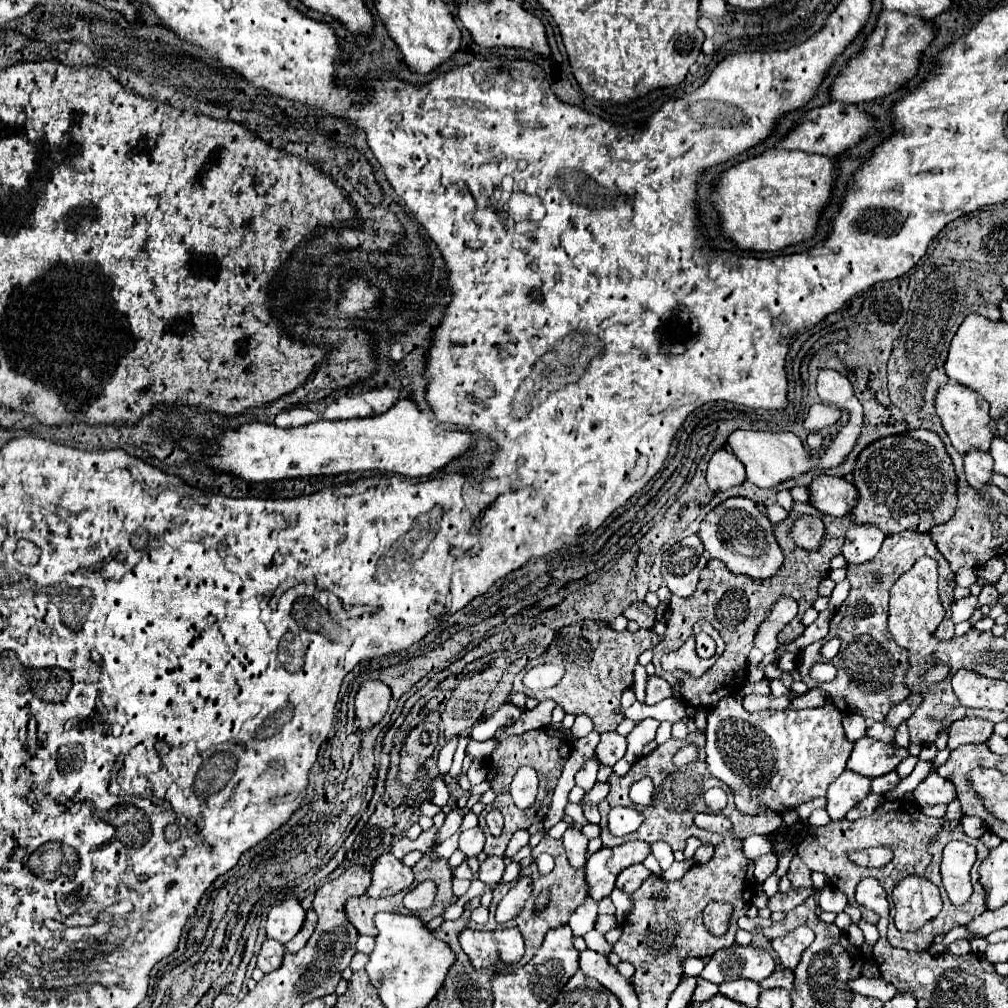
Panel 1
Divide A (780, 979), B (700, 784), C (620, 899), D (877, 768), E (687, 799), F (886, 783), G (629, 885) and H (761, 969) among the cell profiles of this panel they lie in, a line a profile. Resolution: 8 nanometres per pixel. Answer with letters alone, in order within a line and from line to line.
A
B E
C
D
F
G
H

